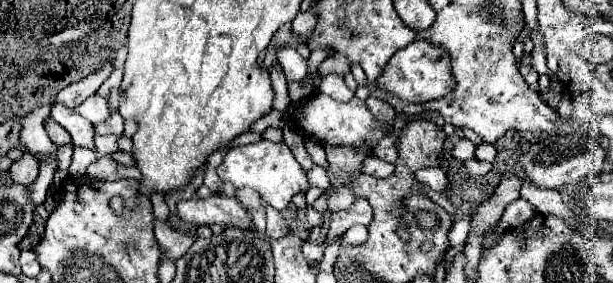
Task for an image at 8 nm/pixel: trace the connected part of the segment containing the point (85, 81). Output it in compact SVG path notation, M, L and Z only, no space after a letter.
M104 62L96 72L92 72L90 76L82 78L80 82L74 82L74 84L68 84L66 88L62 88L56 98L54 98L54 104L64 104L66 108L76 108L80 106L88 96L92 96L100 84L110 76L112 72L112 64L110 62Z

